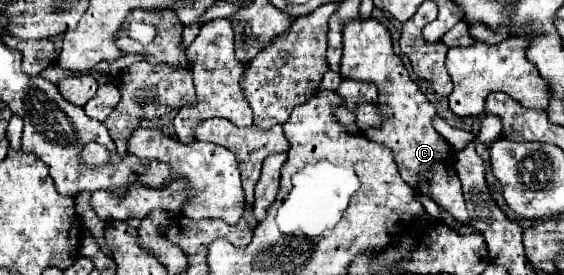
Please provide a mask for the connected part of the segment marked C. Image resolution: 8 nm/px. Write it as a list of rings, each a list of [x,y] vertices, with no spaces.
[[[355,18],[343,24],[343,64],[341,74],[353,80],[373,82],[379,88],[379,104],[393,110],[393,118],[383,116],[381,128],[369,128],[365,138],[371,142],[385,144],[395,158],[397,170],[403,180],[415,188],[421,196],[435,200],[441,208],[455,216],[457,222],[469,224],[461,182],[451,166],[451,150],[443,136],[433,128],[435,108],[419,90],[419,86],[409,78],[401,58],[393,52],[393,42],[387,28],[375,18]]]

